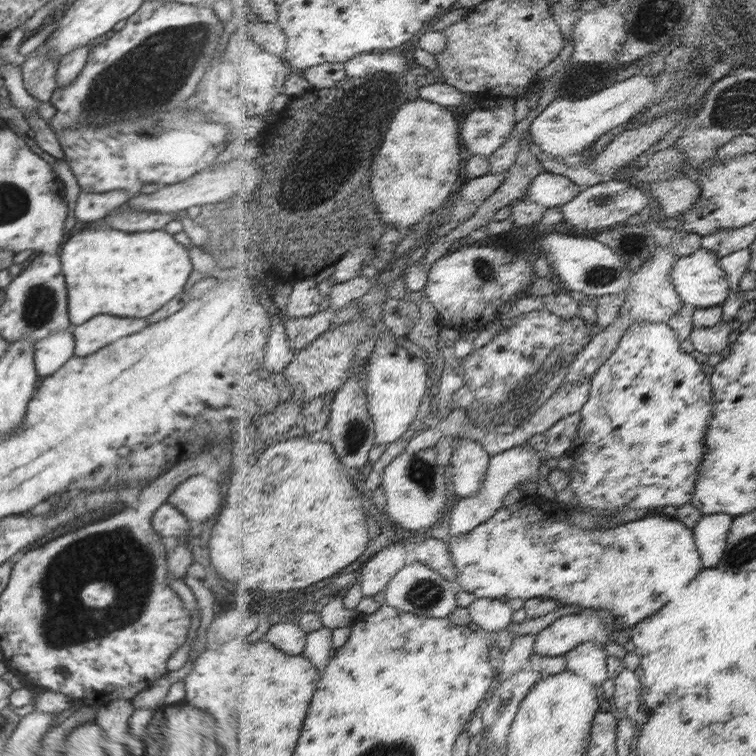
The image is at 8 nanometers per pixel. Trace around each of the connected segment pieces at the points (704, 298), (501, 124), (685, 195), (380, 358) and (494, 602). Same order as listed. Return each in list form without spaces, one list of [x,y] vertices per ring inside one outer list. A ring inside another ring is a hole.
[[[700,249],[679,258],[673,279],[680,299],[687,306],[706,308],[722,305],[731,295],[730,279],[715,253]]]
[[[507,101],[501,113],[496,111],[474,111],[461,126],[463,146],[474,155],[488,155],[502,148],[517,127],[512,102]]]
[[[692,176],[672,177],[654,183],[654,196],[663,205],[666,215],[678,218],[686,209],[690,209],[700,195],[700,186]]]
[[[392,332],[377,341],[367,368],[370,372],[366,383],[371,395],[370,410],[374,415],[377,444],[388,447],[409,434],[414,426],[426,396],[434,390],[431,372],[426,360],[400,345]]]
[[[477,598],[469,606],[469,610],[473,622],[490,632],[510,628],[514,624],[516,614],[512,604],[504,598]]]

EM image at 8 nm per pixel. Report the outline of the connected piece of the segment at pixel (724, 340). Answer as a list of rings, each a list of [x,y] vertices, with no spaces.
[[[734,320],[721,321],[711,328],[694,328],[689,339],[695,350],[708,355],[715,352],[725,354],[730,349],[728,336],[733,322]]]

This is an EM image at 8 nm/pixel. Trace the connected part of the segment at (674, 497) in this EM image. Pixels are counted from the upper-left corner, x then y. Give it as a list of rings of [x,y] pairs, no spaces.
[[[634,321],[631,327],[628,326],[624,339],[622,339],[620,347],[616,348],[614,355],[596,372],[596,375],[592,376],[590,400],[582,410],[582,428],[580,428],[580,434],[578,434],[578,438],[576,438],[576,442],[574,442],[574,446],[569,453],[575,460],[574,468],[570,471],[572,473],[570,487],[579,502],[577,507],[579,510],[590,507],[593,510],[591,514],[596,514],[596,510],[598,510],[598,516],[610,516],[610,514],[616,514],[618,510],[628,508],[646,507],[670,510],[670,508],[676,509],[684,503],[691,502],[694,489],[696,489],[694,485],[696,485],[696,477],[699,476],[700,463],[704,462],[704,451],[706,451],[704,437],[706,437],[706,427],[708,427],[710,413],[714,410],[713,392],[708,376],[702,372],[702,366],[696,360],[694,360],[694,364],[688,362],[688,353],[680,347],[680,342],[678,332],[670,324]]]

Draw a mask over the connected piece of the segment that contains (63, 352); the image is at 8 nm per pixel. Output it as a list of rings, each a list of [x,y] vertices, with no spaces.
[[[73,326],[56,333],[50,333],[34,344],[34,364],[38,375],[50,376],[55,373],[75,351]]]

